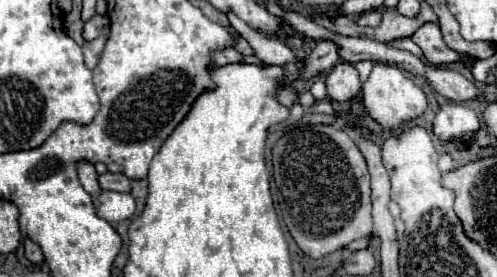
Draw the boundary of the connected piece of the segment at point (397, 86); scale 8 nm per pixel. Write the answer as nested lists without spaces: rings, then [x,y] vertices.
[[[375,64],[367,82],[363,84],[363,102],[369,116],[383,128],[383,130],[397,130],[403,124],[419,118],[427,108],[425,92],[409,80],[397,66],[389,64]]]

